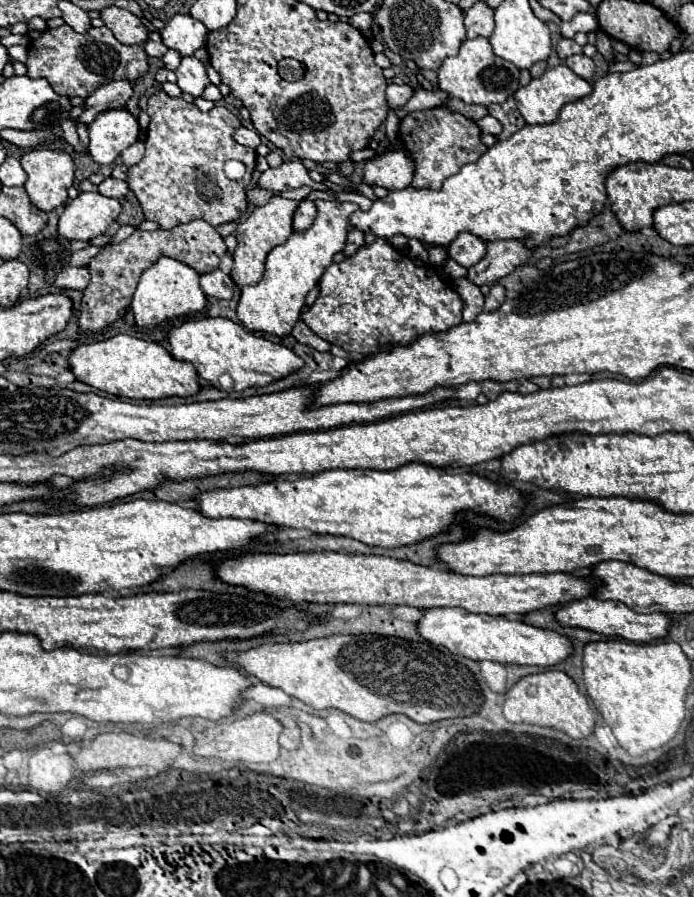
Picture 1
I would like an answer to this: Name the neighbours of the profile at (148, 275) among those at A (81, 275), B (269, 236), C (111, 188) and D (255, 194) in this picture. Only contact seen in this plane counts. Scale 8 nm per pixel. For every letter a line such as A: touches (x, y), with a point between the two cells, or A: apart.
A: apart
B: apart
C: apart
D: apart

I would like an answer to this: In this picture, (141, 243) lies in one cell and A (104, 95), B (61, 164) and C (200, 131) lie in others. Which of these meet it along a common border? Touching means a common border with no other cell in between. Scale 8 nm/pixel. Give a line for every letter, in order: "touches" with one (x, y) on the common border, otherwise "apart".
A: apart
B: apart
C: touches (189, 221)

